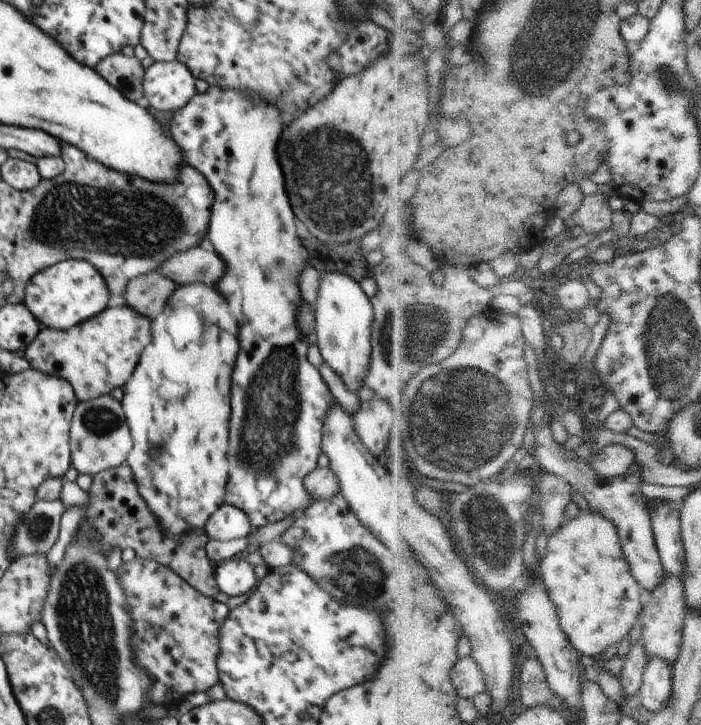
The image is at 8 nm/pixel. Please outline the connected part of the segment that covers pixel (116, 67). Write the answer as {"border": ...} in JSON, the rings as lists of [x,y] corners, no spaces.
{"border":[[[123,53],[112,54],[101,60],[95,69],[128,100],[142,108],[149,107],[143,89],[145,70],[137,57],[125,56]]]}

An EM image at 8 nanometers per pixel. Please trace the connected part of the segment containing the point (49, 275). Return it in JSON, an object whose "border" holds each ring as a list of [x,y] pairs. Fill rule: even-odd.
{"border":[[[68,259],[45,268],[28,280],[24,292],[26,308],[42,328],[68,330],[100,314],[110,300],[110,290],[100,272],[87,260]]]}

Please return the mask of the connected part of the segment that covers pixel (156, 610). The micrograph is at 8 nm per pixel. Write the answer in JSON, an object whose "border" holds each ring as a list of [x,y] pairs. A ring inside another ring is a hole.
{"border":[[[137,556],[128,562],[122,561],[116,576],[119,576],[120,586],[126,594],[126,608],[132,617],[134,662],[147,672],[152,680],[152,688],[148,692],[152,704],[178,707],[186,694],[206,692],[219,682],[217,658],[220,654],[220,627],[230,612],[226,603],[204,596],[169,567],[156,560]]]}

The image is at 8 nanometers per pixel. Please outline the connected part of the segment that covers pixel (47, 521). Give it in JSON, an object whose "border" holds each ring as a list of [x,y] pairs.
{"border":[[[37,498],[30,512],[24,514],[24,520],[16,524],[10,556],[17,559],[28,554],[48,553],[58,540],[60,518],[65,510],[60,499],[47,501]]]}

